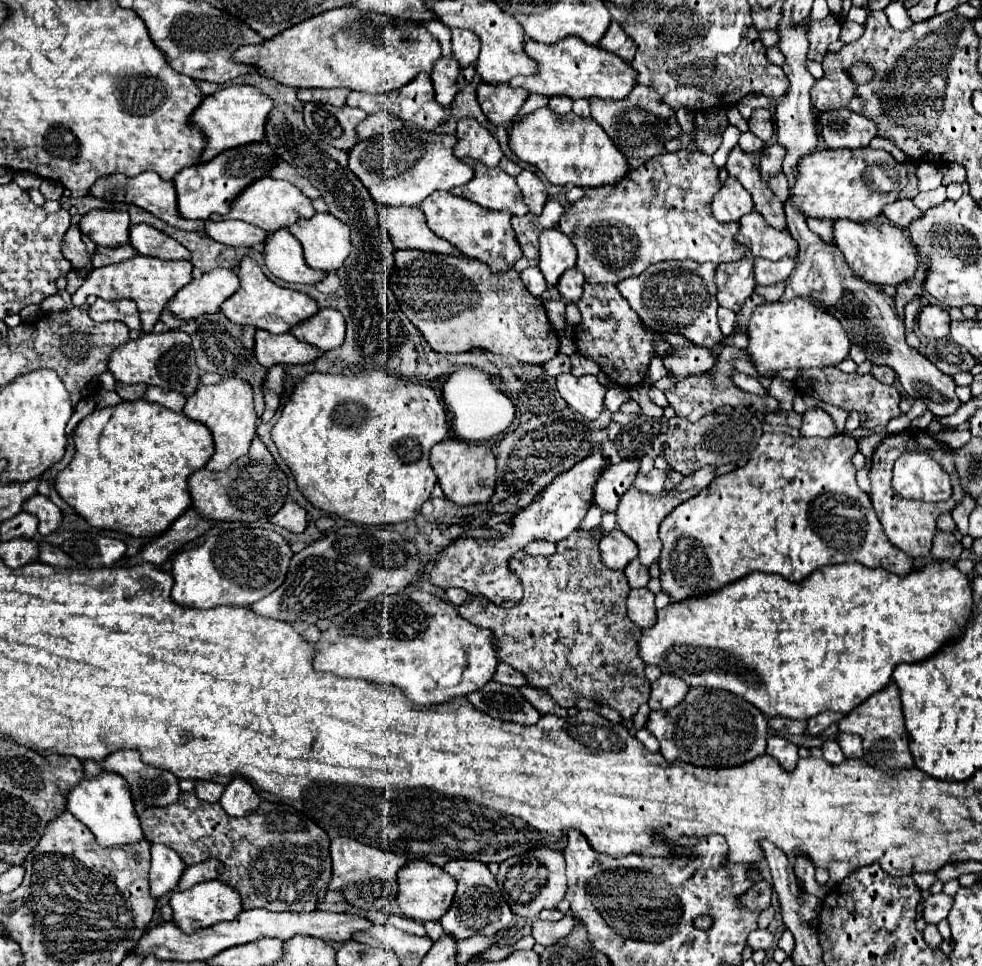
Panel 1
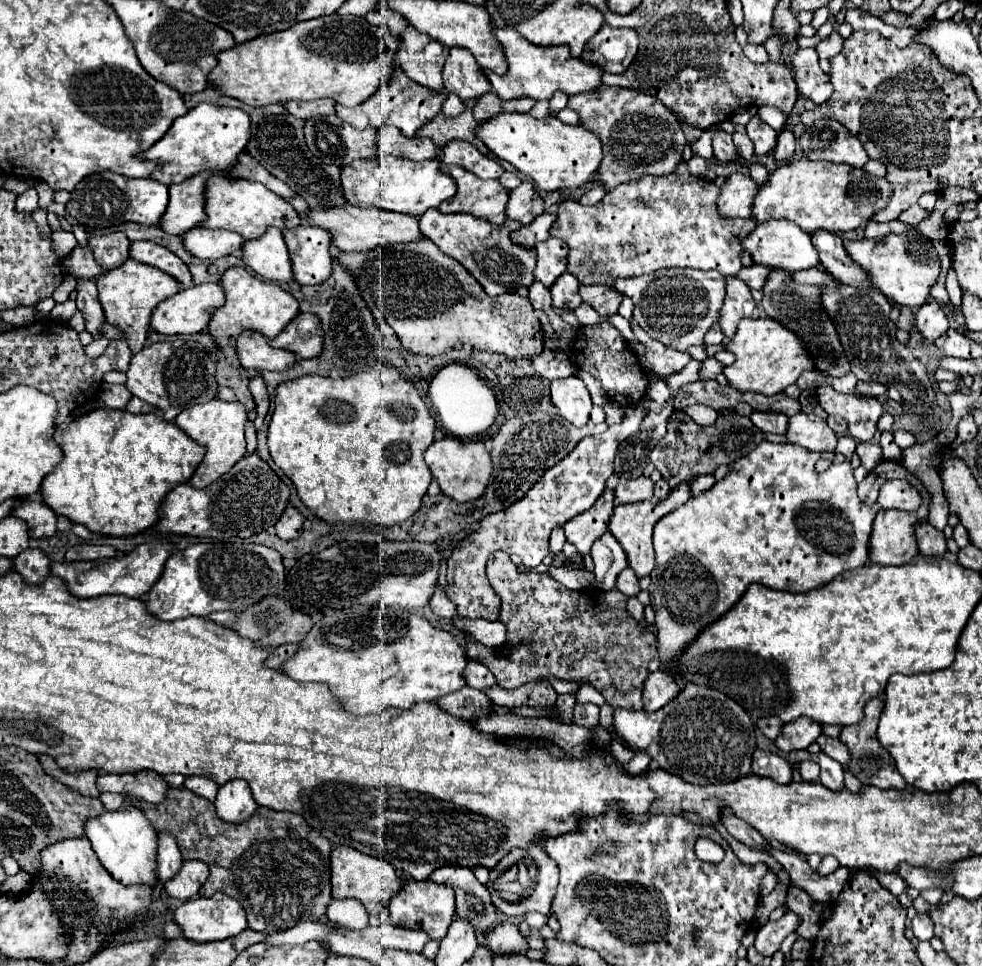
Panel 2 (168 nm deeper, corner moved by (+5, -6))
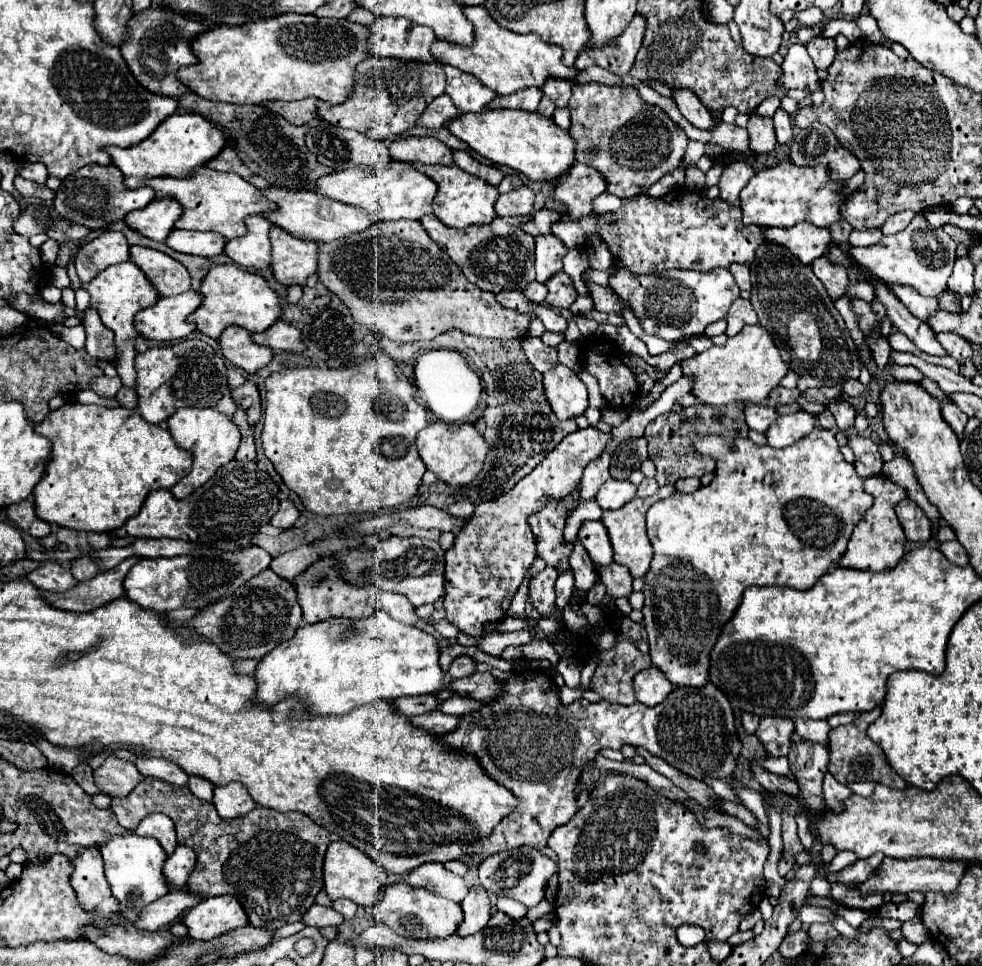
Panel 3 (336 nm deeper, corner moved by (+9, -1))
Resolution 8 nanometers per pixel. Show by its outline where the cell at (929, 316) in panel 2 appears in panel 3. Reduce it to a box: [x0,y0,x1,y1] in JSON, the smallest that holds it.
[890,286,938,322]

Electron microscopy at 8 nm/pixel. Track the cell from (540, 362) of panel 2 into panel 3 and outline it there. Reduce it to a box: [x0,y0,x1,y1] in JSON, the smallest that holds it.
[522,338,558,372]

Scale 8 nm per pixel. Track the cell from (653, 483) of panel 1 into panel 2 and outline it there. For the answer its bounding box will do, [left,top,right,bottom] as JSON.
[614,477,654,503]

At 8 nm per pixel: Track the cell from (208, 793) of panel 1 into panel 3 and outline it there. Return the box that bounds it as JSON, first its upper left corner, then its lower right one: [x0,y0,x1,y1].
[188,776,214,802]

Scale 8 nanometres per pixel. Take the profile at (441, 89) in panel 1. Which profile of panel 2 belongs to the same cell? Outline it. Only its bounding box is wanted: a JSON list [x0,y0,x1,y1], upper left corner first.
[396,29,448,91]

